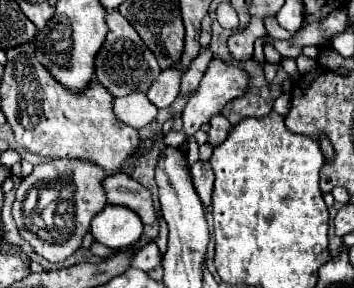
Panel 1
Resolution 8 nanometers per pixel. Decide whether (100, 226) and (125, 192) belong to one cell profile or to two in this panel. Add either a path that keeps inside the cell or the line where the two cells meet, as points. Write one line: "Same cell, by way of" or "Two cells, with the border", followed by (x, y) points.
Two cells, with the border (107, 203), (113, 205), (124, 205), (125, 207), (132, 209), (141, 218), (141, 221), (144, 223), (144, 226)

